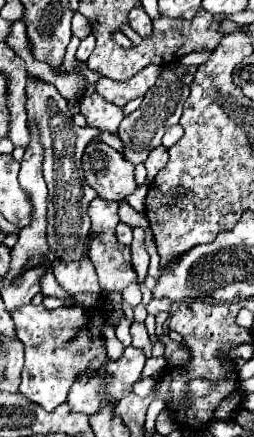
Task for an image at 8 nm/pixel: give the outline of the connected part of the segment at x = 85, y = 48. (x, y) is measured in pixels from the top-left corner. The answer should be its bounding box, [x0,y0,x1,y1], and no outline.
[75,35,95,61]

